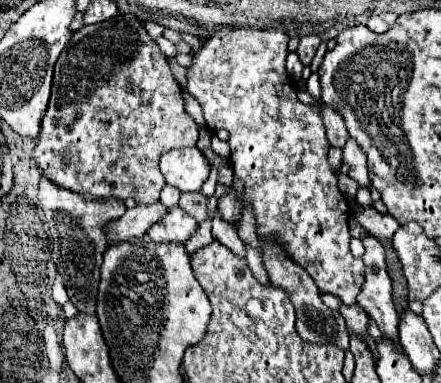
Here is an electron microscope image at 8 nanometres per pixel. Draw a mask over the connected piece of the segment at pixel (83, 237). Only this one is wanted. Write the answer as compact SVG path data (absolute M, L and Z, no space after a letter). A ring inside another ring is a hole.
M40 177L40 203L52 237L52 259L58 273L66 279L68 297L80 313L94 315L98 295L96 273L106 251L106 237L102 227L106 221L122 217L126 205L120 199L86 199L76 191L54 185L48 177Z

